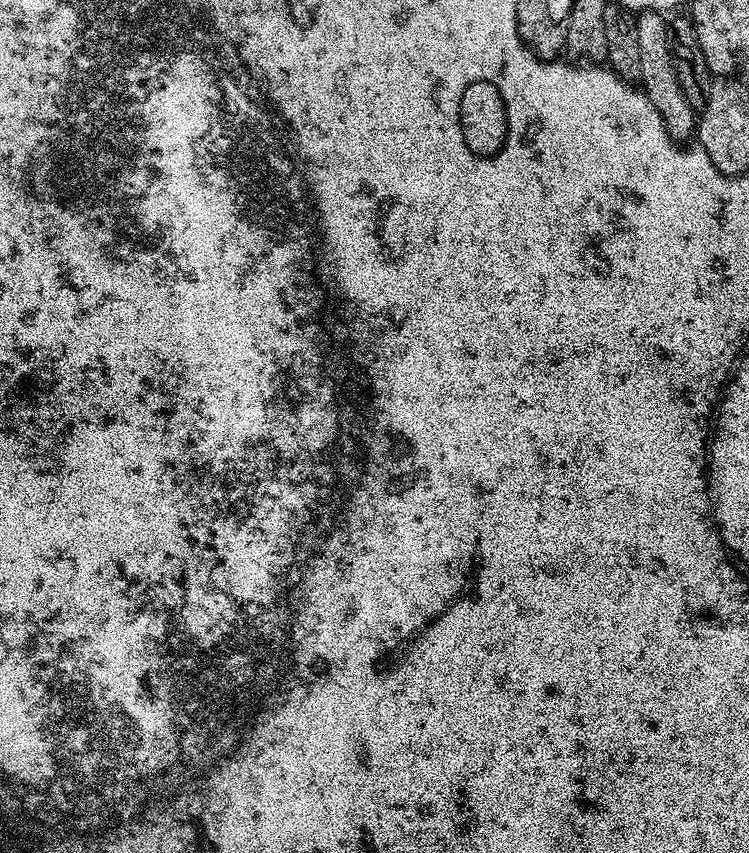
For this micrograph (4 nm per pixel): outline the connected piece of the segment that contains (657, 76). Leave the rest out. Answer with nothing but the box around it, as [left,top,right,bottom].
[636,12,697,141]

